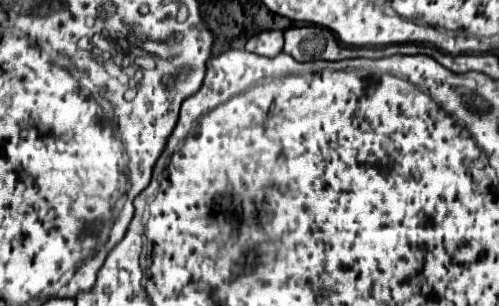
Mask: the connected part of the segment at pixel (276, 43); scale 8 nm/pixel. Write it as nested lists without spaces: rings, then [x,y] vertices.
[[[263,31],[245,43],[245,49],[263,57],[275,57],[283,49],[283,31]]]

